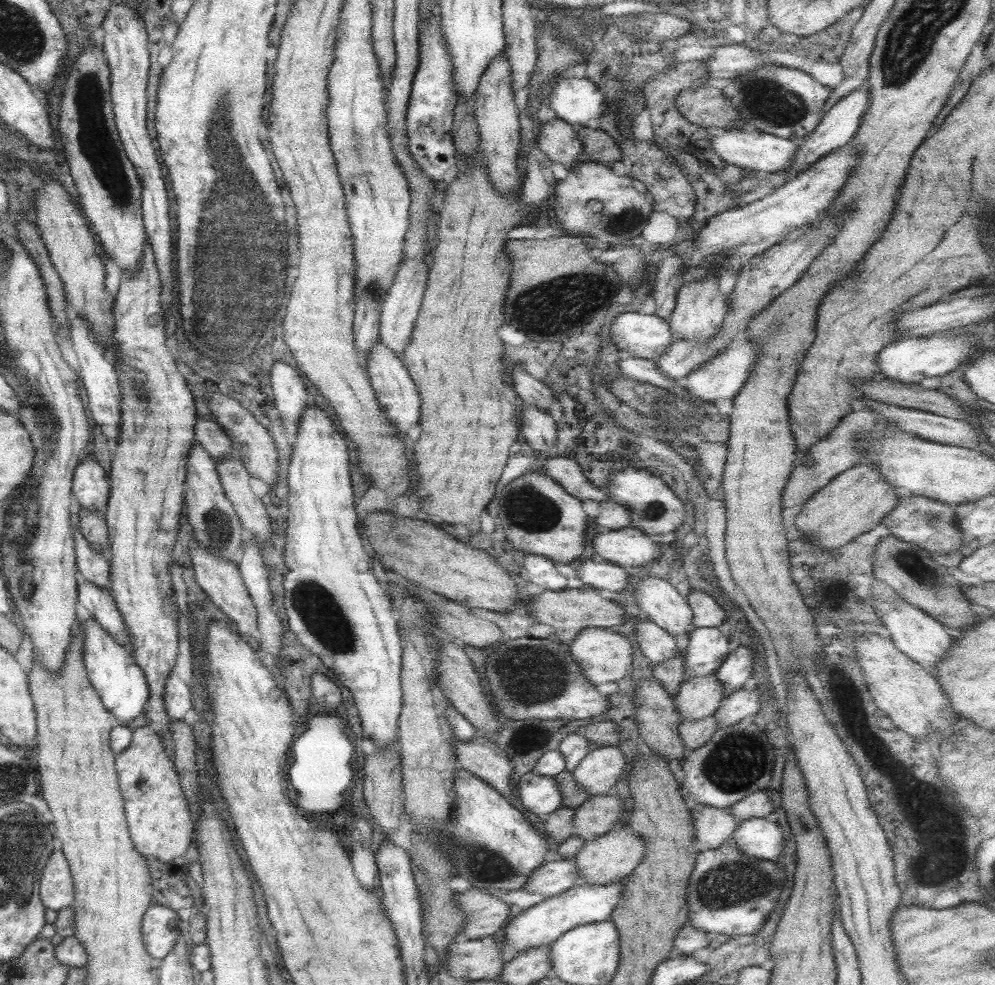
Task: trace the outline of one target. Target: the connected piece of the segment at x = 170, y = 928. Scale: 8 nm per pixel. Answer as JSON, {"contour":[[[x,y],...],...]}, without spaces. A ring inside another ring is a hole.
{"contour":[[[149,905],[140,922],[140,933],[147,955],[155,963],[160,962],[179,935],[175,911],[163,905]]]}

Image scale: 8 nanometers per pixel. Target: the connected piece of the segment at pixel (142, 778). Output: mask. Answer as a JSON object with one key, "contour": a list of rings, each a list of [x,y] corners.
{"contour":[[[147,725],[134,728],[127,748],[114,755],[114,769],[133,849],[145,860],[151,857],[161,863],[171,863],[174,858],[182,857],[191,844],[193,822],[177,773],[164,747],[162,739]]]}

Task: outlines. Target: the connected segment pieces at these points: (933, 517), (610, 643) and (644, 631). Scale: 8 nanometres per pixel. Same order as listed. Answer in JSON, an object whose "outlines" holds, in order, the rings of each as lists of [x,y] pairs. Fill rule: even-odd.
{"outlines":[[[[923,496],[898,498],[896,505],[883,516],[880,523],[895,538],[926,550],[929,554],[948,553],[964,543],[953,509],[943,503],[929,500]]],[[[589,627],[579,631],[579,634],[569,642],[569,656],[580,668],[583,676],[594,686],[604,682],[617,682],[631,668],[631,644],[626,637],[619,636],[614,630]]],[[[646,619],[634,626],[634,639],[641,654],[650,665],[681,655],[683,650],[675,645],[675,637]]]]}

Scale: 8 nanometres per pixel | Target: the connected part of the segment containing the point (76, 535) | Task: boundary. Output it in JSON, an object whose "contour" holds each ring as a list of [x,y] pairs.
{"contour":[[[72,528],[72,539],[78,577],[110,592],[110,589],[106,588],[106,584],[109,583],[107,554],[95,552],[78,529]]]}

